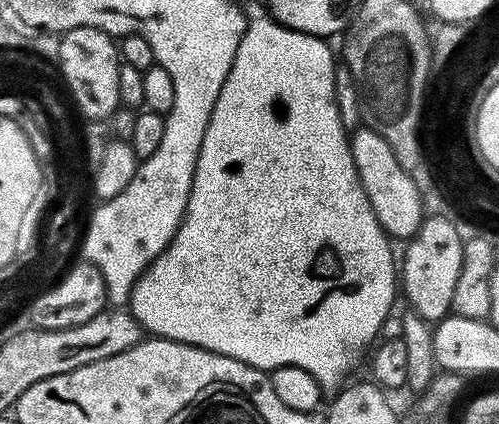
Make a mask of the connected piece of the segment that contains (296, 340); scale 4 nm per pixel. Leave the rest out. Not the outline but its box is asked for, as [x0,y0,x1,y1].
[131,19,399,394]

